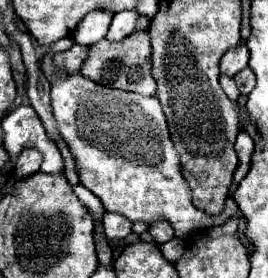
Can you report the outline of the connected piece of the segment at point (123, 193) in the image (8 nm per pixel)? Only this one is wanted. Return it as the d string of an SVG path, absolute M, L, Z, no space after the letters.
M62 75L54 79L50 97L60 135L76 161L80 183L100 197L106 211L146 225L164 219L172 225L176 237L184 239L194 231L224 224L238 210L234 200L226 200L224 211L216 217L194 207L156 97L104 87L82 75Z

